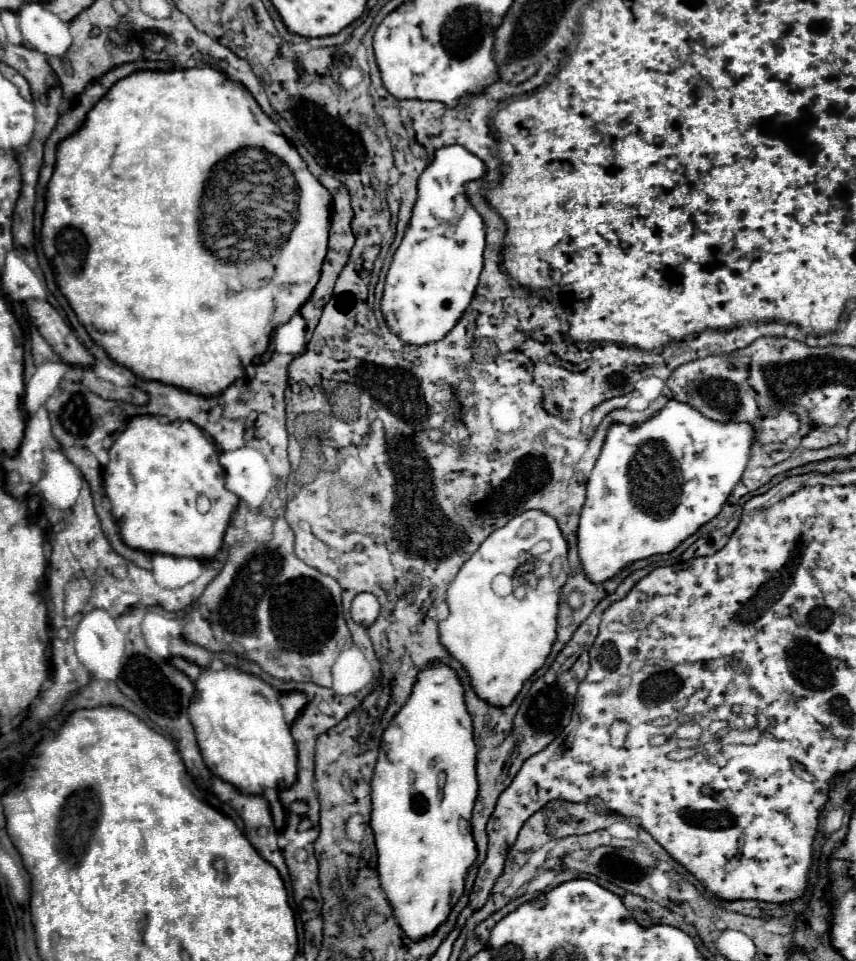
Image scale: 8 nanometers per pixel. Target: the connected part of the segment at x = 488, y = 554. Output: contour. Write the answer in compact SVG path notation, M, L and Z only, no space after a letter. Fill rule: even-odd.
M528 510L492 532L448 586L446 604L450 614L438 626L440 644L454 660L462 664L470 678L472 690L476 696L480 696L480 700L498 708L512 704L524 682L546 664L556 640L560 590L570 572L566 552L566 540L556 520L540 510ZM540 540L548 540L552 544L544 560L558 558L558 576L540 574L538 588L530 588L522 600L518 600L514 594L504 598L496 596L492 590L492 580L498 574L514 574L516 568L528 560L528 550Z

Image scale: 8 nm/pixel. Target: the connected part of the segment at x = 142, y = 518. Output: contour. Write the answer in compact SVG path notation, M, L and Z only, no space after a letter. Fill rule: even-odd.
M136 416L132 420L128 420L128 426L116 434L116 440L110 448L110 462L108 466L104 468L104 484L106 484L106 496L112 504L112 514L116 516L118 524L120 524L120 536L122 540L134 548L134 550L140 550L140 552L146 552L146 554L168 554L168 556L176 556L176 558L194 558L194 560L210 560L216 556L216 552L222 548L222 540L224 540L224 534L226 534L226 528L230 524L230 518L234 514L234 510L238 508L238 496L232 494L226 486L224 486L224 468L220 466L218 462L218 450L214 448L214 444L204 436L204 432L194 426L192 422L182 422L178 426L174 424L158 424L158 420L154 416ZM204 494L210 498L212 502L212 508L208 514L200 514L196 510L196 500L198 496Z

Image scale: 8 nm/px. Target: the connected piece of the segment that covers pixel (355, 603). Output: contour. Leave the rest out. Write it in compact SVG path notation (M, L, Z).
M358 594L354 600L352 600L352 620L364 628L372 626L380 614L380 604L378 604L378 598L374 594Z

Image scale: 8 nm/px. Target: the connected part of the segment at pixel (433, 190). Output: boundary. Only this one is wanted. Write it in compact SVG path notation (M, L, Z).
M448 146L436 150L434 162L422 172L418 180L416 208L412 212L412 220L404 234L404 240L392 258L381 300L381 311L389 329L406 344L426 346L448 336L474 298L478 276L482 272L486 232L480 214L472 208L464 194L464 184L482 178L484 170L484 162L462 146Z

